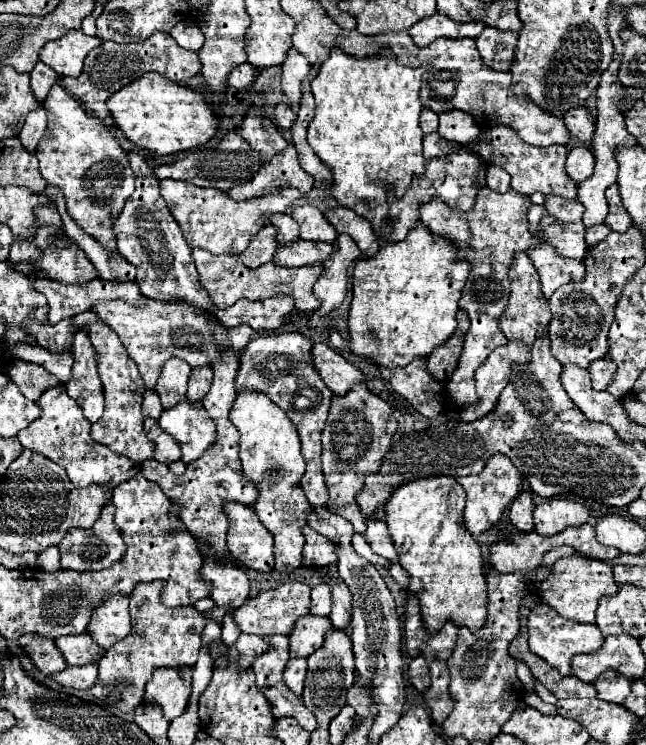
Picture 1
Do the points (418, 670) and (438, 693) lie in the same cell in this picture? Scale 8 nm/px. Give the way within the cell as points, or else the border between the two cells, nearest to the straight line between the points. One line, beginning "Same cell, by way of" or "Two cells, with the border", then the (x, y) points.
Two cells, with the border (423, 694), (424, 692), (426, 692), (426, 690), (428, 690), (428, 686), (430, 686), (431, 684), (429, 675), (429, 663)

